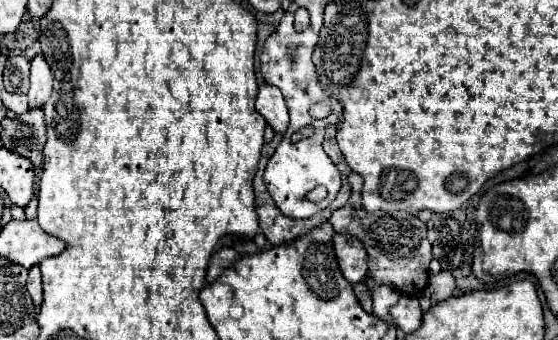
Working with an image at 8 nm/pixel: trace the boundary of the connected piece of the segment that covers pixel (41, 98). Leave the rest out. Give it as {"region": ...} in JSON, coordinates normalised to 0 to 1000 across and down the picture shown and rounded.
{"region":[[[77,165],[56,176],[56,253],[52,253],[52,318],[73,318],[88,294],[95,259],[95,212]]]}

